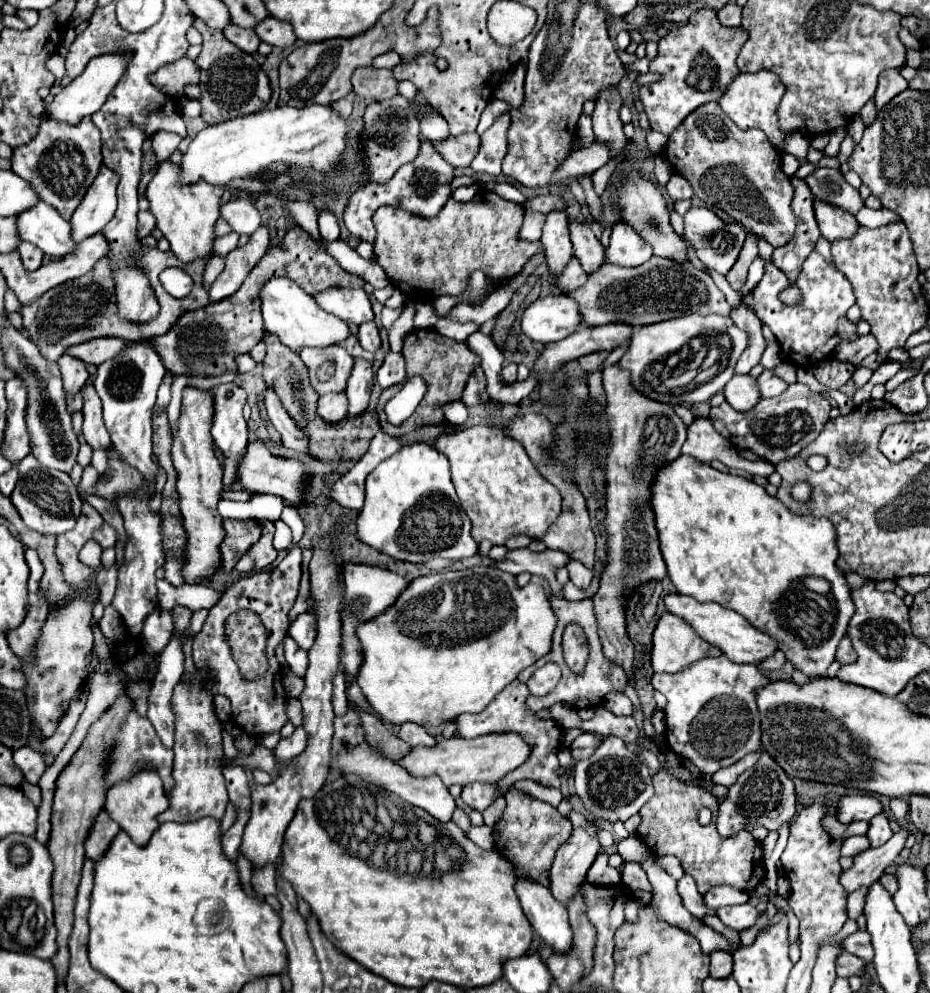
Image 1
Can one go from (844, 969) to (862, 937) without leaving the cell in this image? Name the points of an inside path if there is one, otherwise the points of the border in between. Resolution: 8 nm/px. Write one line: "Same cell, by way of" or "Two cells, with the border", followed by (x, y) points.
Two cells, with the border (844, 950), (848, 951), (849, 953), (852, 953), (853, 955), (856, 955), (857, 957), (860, 957), (865, 963)

